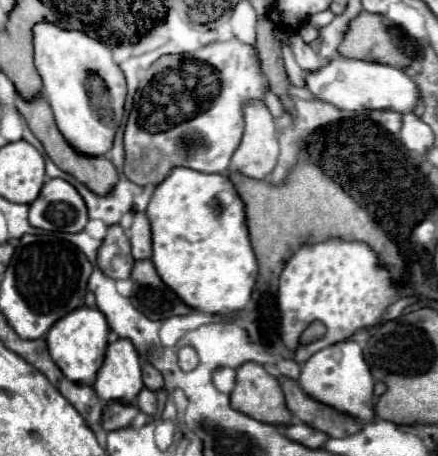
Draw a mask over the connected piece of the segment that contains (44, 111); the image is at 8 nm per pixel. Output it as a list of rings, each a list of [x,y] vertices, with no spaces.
[[[16,96],[16,106],[18,106],[18,112],[22,114],[22,118],[26,120],[28,128],[32,130],[32,134],[42,142],[42,146],[44,146],[48,158],[50,158],[62,172],[74,176],[78,182],[82,182],[88,190],[92,190],[92,192],[98,194],[98,196],[106,196],[106,194],[116,186],[116,182],[118,182],[118,172],[116,172],[114,164],[112,164],[108,158],[104,158],[104,156],[100,156],[100,158],[88,158],[88,156],[82,156],[82,154],[74,152],[74,150],[70,148],[70,144],[64,140],[64,136],[60,134],[60,130],[56,128],[54,114],[52,114],[48,102],[46,102],[42,96],[36,98],[36,100],[32,100],[32,102],[26,102],[24,98]]]

